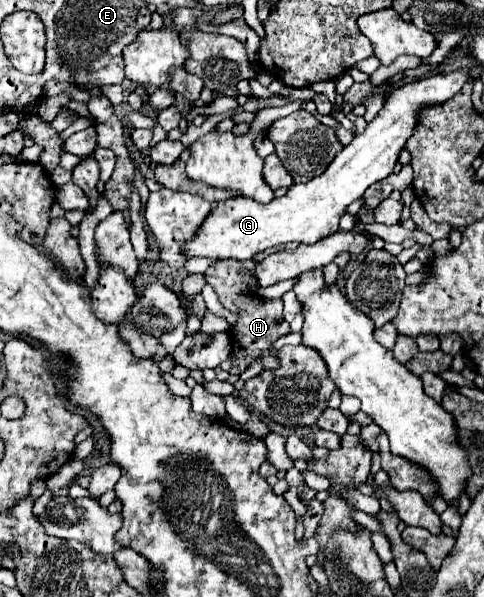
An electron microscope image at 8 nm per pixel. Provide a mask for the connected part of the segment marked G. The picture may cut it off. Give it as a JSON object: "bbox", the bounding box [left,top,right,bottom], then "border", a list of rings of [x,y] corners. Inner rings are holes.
{"bbox":[182,70,468,260],"border":[[[456,70],[444,76],[426,76],[418,82],[396,88],[384,102],[384,108],[378,112],[378,116],[368,122],[366,130],[332,160],[324,174],[312,178],[306,184],[292,184],[286,196],[274,198],[268,204],[260,204],[250,198],[228,198],[226,202],[218,202],[182,252],[188,258],[202,256],[212,260],[248,260],[258,252],[282,246],[286,242],[314,244],[338,232],[338,220],[346,212],[348,204],[358,200],[374,182],[386,178],[392,172],[406,140],[416,128],[418,112],[422,108],[450,100],[466,80],[468,70]]]}

